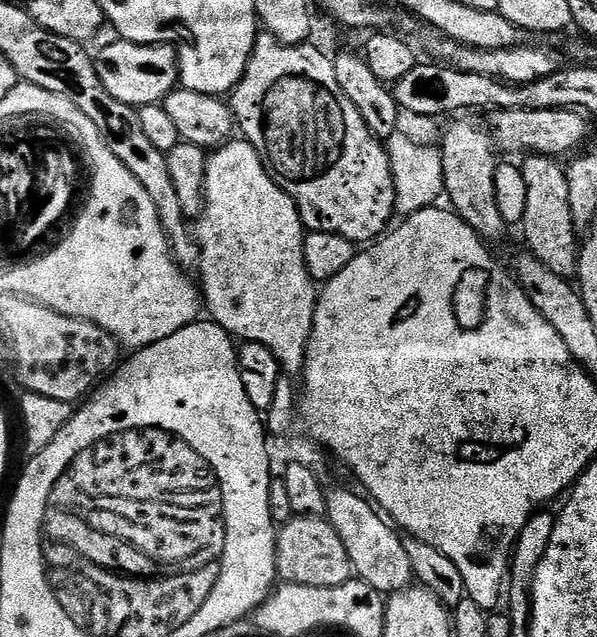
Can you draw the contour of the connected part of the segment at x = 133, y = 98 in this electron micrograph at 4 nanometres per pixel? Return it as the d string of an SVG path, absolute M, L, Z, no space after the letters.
M115 40L100 51L95 51L94 61L98 78L106 87L106 92L114 100L137 108L146 104L163 103L171 90L177 89L180 80L180 59L177 47L171 44L143 46L137 42Z

